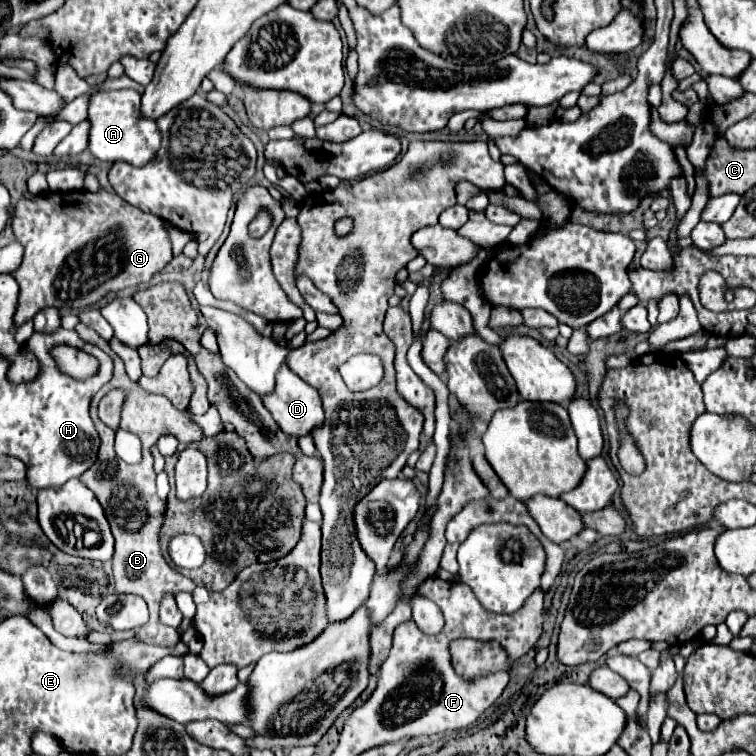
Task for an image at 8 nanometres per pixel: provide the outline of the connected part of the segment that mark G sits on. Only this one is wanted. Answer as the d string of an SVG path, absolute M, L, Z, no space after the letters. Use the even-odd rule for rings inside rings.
M104 190L20 200L12 210L12 230L24 246L22 262L12 274L20 286L14 328L48 306L60 312L84 310L112 292L148 282L172 260L164 222Z

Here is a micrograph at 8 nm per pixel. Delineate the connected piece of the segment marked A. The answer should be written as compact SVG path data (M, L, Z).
M136 90L94 92L88 102L86 120L90 122L88 150L98 160L128 160L130 164L146 164L156 154L156 148L160 148L160 134L156 132L156 122L140 116L140 94Z

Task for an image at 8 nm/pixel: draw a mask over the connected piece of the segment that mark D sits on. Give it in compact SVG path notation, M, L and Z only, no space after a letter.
M286 362L280 366L280 370L276 374L274 392L264 394L262 402L268 408L268 412L272 414L272 418L280 424L280 428L284 428L284 432L288 432L290 436L300 438L304 434L310 434L314 430L314 426L320 426L324 420L324 410L322 410L318 392L310 384L306 384L298 374L294 374Z

